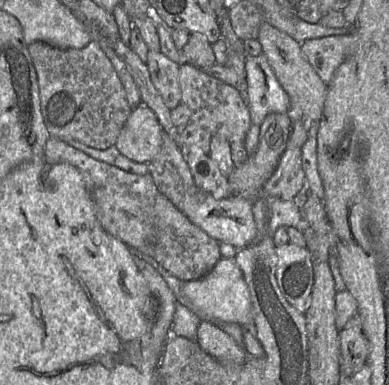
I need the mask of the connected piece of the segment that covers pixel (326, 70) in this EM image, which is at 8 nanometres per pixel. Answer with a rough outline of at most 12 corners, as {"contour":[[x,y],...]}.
{"contour":[[348,33],[307,39],[302,52],[329,84],[344,61]]}

